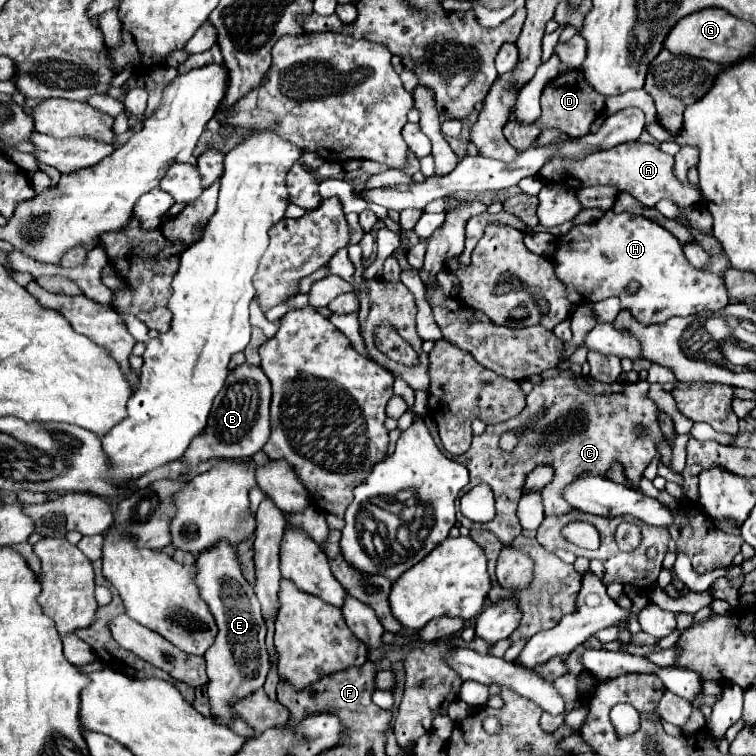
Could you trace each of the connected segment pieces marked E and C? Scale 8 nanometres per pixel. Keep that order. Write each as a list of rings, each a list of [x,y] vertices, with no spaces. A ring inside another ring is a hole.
[[[222,540],[212,548],[202,550],[196,556],[194,582],[200,588],[200,596],[208,604],[218,626],[218,638],[210,646],[210,652],[204,654],[206,672],[210,678],[208,698],[210,698],[212,714],[222,716],[222,720],[226,720],[226,724],[230,724],[234,732],[252,736],[254,730],[242,724],[242,720],[234,718],[234,712],[228,706],[228,702],[248,696],[250,692],[264,686],[264,680],[268,674],[268,654],[264,646],[266,624],[260,614],[260,604],[258,604],[258,598],[254,596],[254,588],[248,584],[248,580],[242,574],[236,546]]]
[[[556,366],[556,368],[544,370],[540,376],[542,376],[542,382],[536,384],[528,394],[526,408],[522,414],[502,424],[486,426],[482,436],[472,438],[472,446],[466,454],[462,456],[446,454],[448,458],[454,458],[456,462],[464,464],[470,472],[470,482],[464,488],[464,492],[468,492],[478,484],[488,484],[494,492],[496,516],[486,524],[476,524],[476,528],[486,528],[494,532],[498,540],[504,544],[496,564],[496,576],[500,586],[514,592],[528,588],[534,578],[532,558],[512,546],[512,541],[523,530],[516,513],[519,500],[523,495],[526,474],[534,468],[534,464],[548,464],[554,468],[554,480],[548,488],[542,490],[542,502],[544,502],[546,516],[562,516],[574,510],[564,500],[562,494],[564,494],[564,488],[570,486],[576,478],[584,474],[608,476],[612,464],[620,462],[624,466],[624,476],[628,484],[632,488],[638,488],[642,480],[642,472],[654,456],[660,454],[660,460],[666,466],[670,466],[670,460],[672,460],[672,448],[666,444],[658,424],[658,406],[654,404],[654,400],[648,398],[648,388],[650,388],[648,380],[638,380],[634,384],[614,382],[614,390],[610,390],[612,386],[594,380],[592,376],[586,376],[590,390],[582,390],[576,384],[576,376],[572,370],[560,370]],[[636,426],[648,428],[648,434],[638,438],[634,434]],[[516,428],[526,428],[518,436],[516,448],[512,452],[502,450],[498,446],[500,436]]]

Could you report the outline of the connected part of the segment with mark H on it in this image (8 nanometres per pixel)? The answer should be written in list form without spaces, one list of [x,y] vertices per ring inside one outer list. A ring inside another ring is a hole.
[[[608,210],[596,222],[574,226],[566,236],[558,236],[552,264],[572,306],[618,296],[622,308],[630,308],[640,324],[658,324],[672,316],[690,316],[696,312],[718,312],[728,304],[722,276],[690,266],[680,240],[646,216]],[[630,282],[640,284],[632,294],[628,292]]]

